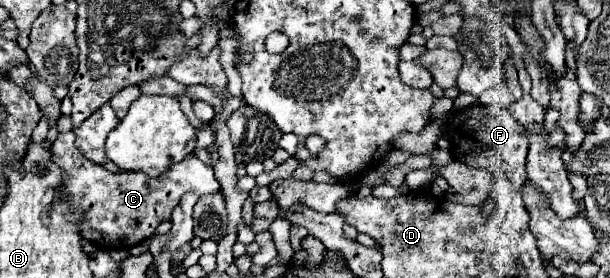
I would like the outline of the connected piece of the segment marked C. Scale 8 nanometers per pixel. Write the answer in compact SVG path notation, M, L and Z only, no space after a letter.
M74 132L58 134L56 142L52 144L52 160L64 172L62 184L70 202L76 208L84 210L84 218L80 222L82 236L90 242L96 242L102 250L114 248L132 248L144 240L148 240L156 226L164 220L170 220L174 206L180 198L190 192L218 192L220 184L214 178L214 170L204 166L200 158L188 156L176 168L170 168L160 180L144 176L142 172L108 172L104 166L90 164L80 156L80 150L74 148Z

